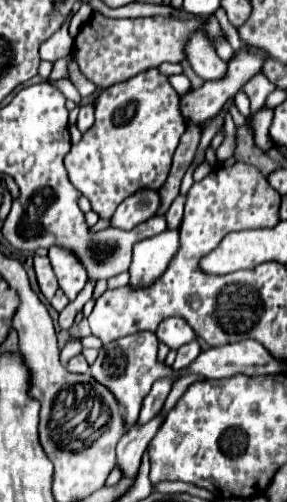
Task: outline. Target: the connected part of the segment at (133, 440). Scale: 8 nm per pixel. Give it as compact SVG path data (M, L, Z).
M158 412L150 422L132 426L118 440L118 446L116 446L116 462L118 462L118 466L122 468L122 472L126 476L136 476L138 474L142 454L146 452L148 442L154 438L154 434L162 426L162 422L164 422L164 414Z

